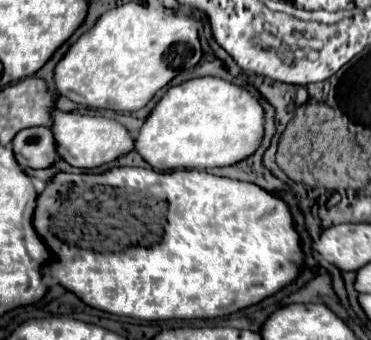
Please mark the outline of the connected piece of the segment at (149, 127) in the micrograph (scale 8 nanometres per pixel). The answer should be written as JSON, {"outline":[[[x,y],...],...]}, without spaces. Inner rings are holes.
{"outline":[[[218,77],[190,79],[168,89],[136,135],[136,151],[154,169],[212,169],[248,159],[264,137],[264,107],[242,85]]]}

